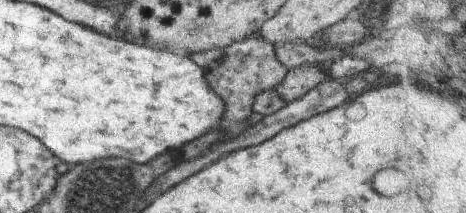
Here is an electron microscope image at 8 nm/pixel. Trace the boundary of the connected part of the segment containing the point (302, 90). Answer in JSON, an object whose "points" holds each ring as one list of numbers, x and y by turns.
{"points":[[318,66,297,67,286,72,283,80,274,86,274,91,284,103,290,103,307,94,326,78,327,73]]}

